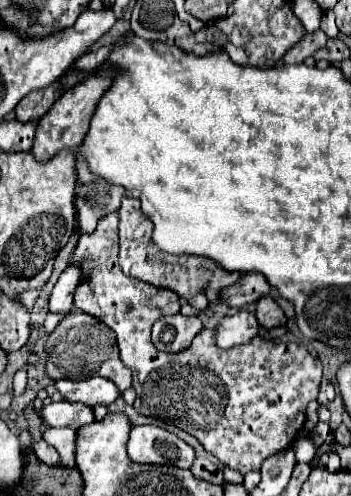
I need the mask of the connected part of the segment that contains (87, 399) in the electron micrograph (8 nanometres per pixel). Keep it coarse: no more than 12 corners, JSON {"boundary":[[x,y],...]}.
{"boundary":[[101,376],[57,380],[67,402],[107,406],[117,386]]}

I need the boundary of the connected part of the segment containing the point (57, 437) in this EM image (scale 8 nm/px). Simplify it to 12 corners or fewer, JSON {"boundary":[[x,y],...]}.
{"boundary":[[47,428],[43,440],[75,466],[75,430]]}

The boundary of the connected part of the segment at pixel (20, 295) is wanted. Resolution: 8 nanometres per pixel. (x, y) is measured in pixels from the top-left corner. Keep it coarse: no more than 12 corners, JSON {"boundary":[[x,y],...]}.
{"boundary":[[23,290],[13,296],[27,312],[33,310],[41,290]]}

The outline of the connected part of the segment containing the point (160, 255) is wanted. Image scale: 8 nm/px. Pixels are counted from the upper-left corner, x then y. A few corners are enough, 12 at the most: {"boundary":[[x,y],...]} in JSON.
{"boundary":[[137,198],[119,208],[119,264],[125,274],[185,300],[241,274],[205,256],[173,256],[151,240]]}

